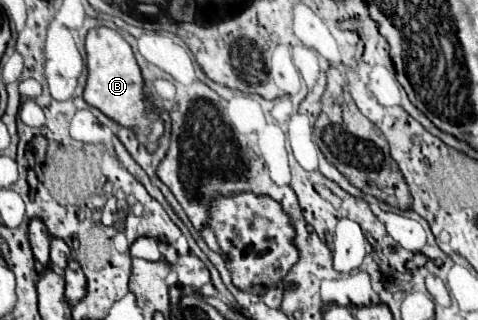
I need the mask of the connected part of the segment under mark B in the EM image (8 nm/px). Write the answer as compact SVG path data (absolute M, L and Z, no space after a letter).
M107 26L91 28L85 38L85 54L87 54L87 86L85 86L85 102L89 106L99 108L105 116L111 120L129 126L135 130L141 144L147 146L149 152L157 148L157 138L163 134L163 124L159 122L157 114L145 102L143 92L143 76L135 62L135 56L131 52L131 46L125 42L125 38Z

